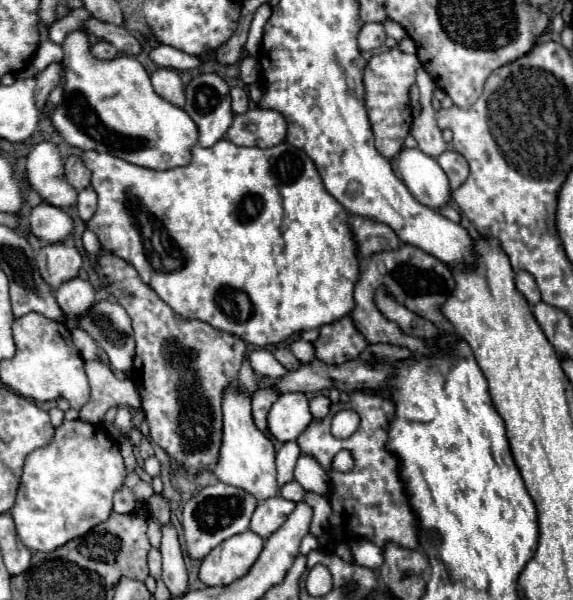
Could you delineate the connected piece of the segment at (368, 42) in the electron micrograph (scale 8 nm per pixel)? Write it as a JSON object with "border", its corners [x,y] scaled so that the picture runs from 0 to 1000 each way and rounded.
{"border":[[[660,37],[635,40],[632,50],[628,50],[628,57],[625,57],[625,77],[628,77],[628,83],[656,83],[656,80],[670,77],[670,67],[674,67],[674,50]]]}

